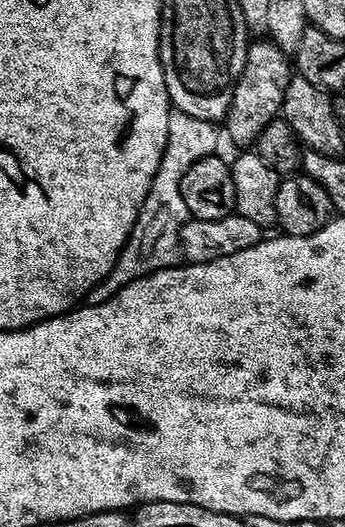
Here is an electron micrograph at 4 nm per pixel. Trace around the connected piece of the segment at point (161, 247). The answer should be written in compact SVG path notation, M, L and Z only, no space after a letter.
M173 109L166 148L162 152L162 164L158 164L158 172L150 184L150 192L146 196L146 200L138 212L138 220L130 232L127 244L124 245L118 256L114 269L104 277L103 282L89 290L86 299L87 305L102 304L106 300L110 300L110 296L114 296L114 292L118 292L126 284L130 284L150 272L158 272L167 266L177 265L181 261L180 229L190 218L186 200L182 200L182 176L186 176L186 171L193 164L198 164L198 160L217 153L216 145L219 144L220 138L222 142L222 134L217 123L198 120L194 116L188 116L186 112Z

